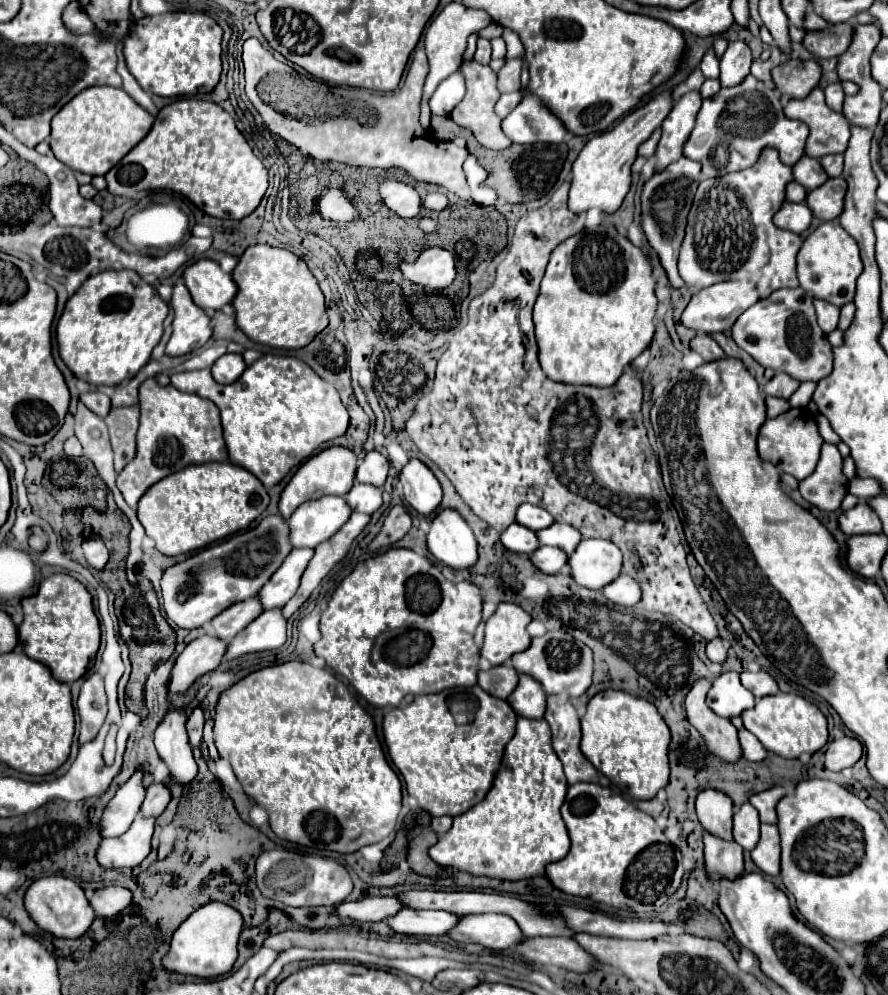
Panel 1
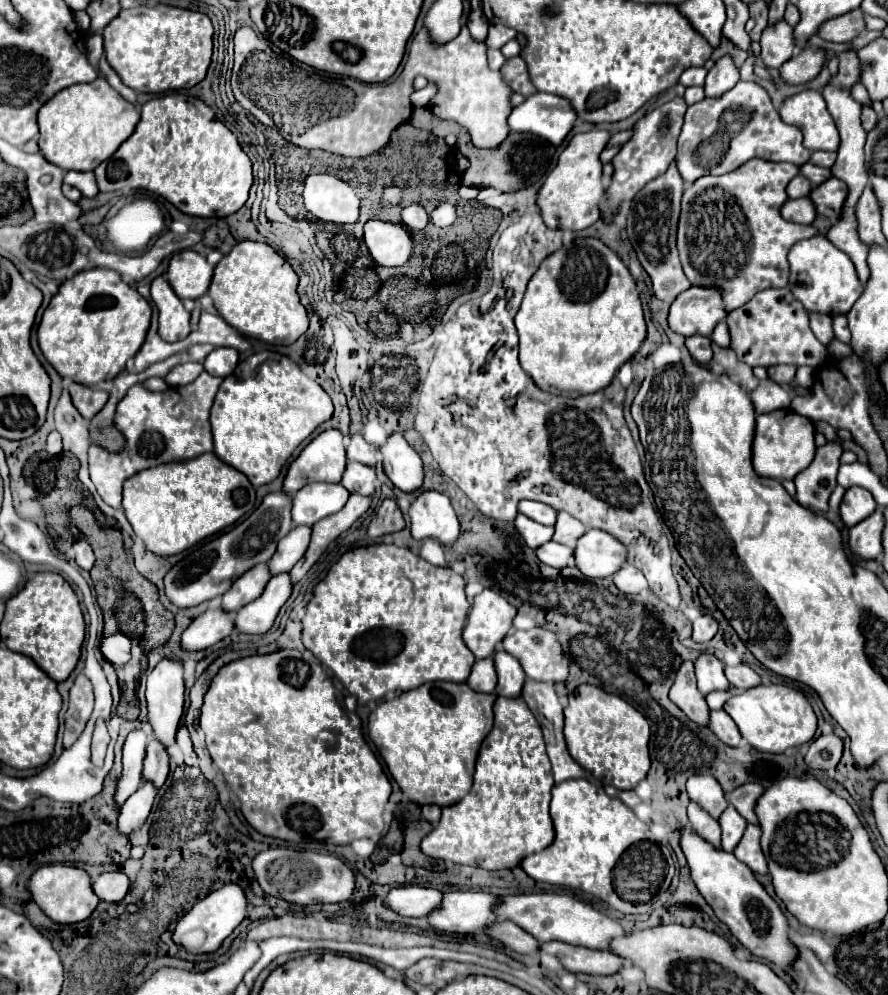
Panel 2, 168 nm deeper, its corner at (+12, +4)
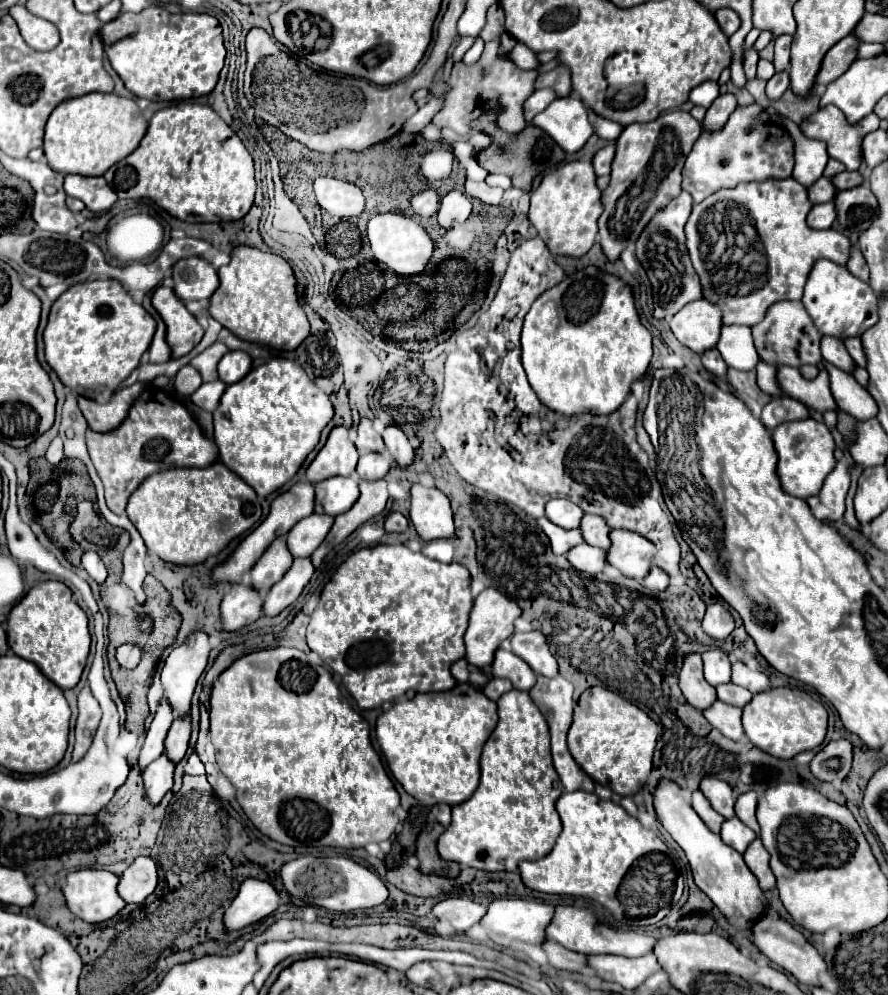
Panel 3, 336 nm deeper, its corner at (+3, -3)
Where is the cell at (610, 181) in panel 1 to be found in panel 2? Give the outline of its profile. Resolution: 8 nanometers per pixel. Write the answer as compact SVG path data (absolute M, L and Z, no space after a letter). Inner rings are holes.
M606 130L576 134L566 146L566 150L560 154L556 168L548 174L546 182L542 184L536 196L536 204L548 228L578 232L592 226L600 218L598 202L604 196L604 186L602 186L602 164L598 154L606 148L608 138L610 138L610 132Z

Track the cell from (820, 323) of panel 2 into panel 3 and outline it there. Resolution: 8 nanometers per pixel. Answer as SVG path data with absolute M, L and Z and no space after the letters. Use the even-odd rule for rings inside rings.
M829 335L823 337L821 339L821 353L823 353L823 359L829 361L831 365L835 365L835 367L839 367L839 369L843 369L847 373L853 371L855 363L849 357L849 353L847 353L847 349L845 349L845 345L843 345L841 339L829 337Z

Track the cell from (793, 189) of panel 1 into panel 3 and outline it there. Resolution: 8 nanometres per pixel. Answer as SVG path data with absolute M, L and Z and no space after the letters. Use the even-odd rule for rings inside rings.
M821 177L817 179L811 187L807 187L807 195L809 195L809 201L813 205L817 203L827 203L827 201L833 201L837 189L831 185L831 181L827 177Z

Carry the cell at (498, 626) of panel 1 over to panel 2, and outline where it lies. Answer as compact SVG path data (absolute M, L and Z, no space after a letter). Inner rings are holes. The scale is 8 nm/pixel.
M490 588L482 590L474 598L462 630L462 638L476 660L494 654L496 644L512 630L514 616L516 608Z

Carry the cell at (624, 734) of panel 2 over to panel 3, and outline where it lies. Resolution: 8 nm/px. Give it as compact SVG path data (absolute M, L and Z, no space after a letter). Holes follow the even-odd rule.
M591 687L577 701L569 729L569 751L595 783L611 787L621 797L635 795L647 783L653 769L653 749L659 731L661 725L633 703L603 687Z

